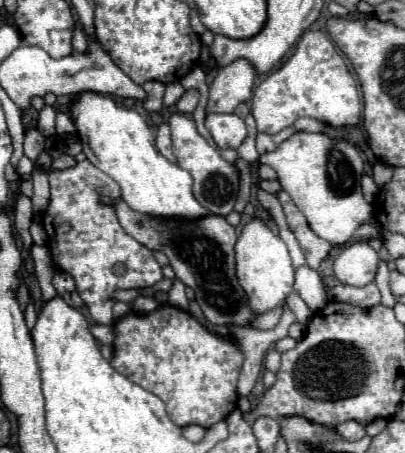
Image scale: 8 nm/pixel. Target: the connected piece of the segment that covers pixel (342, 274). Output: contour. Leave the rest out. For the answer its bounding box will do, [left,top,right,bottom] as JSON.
[334,243,378,287]

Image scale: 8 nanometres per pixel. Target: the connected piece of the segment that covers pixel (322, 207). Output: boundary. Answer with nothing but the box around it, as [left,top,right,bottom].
[264,133,372,245]

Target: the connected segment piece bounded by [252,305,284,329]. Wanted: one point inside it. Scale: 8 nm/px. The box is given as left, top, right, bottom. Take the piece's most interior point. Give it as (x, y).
(268, 320)

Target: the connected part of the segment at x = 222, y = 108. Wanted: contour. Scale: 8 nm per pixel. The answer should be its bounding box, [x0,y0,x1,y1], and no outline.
[206,59,256,113]

